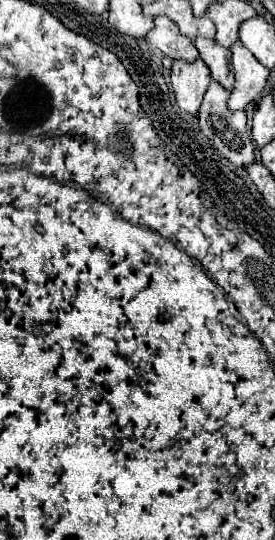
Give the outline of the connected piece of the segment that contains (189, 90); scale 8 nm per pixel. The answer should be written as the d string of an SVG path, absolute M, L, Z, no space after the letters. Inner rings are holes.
M200 58L192 64L184 62L172 64L172 84L176 88L176 102L182 112L198 116L210 80L212 78L208 76L208 68L204 68L204 62Z

